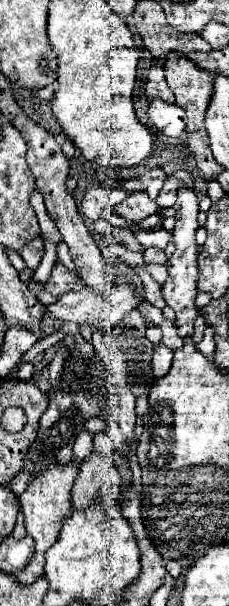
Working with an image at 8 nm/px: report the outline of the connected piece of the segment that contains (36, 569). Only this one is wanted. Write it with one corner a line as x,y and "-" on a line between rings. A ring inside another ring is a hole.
65,464
61,468
47,468
37,480
29,482
29,488
19,496
19,504
25,514
25,524
27,524
27,536
35,540
35,556
31,562
17,574
17,582
21,586
29,586
35,580
43,578
43,566
45,566
45,552
51,548
61,532
61,526
65,518
71,514
71,486
77,476
77,466
75,464

